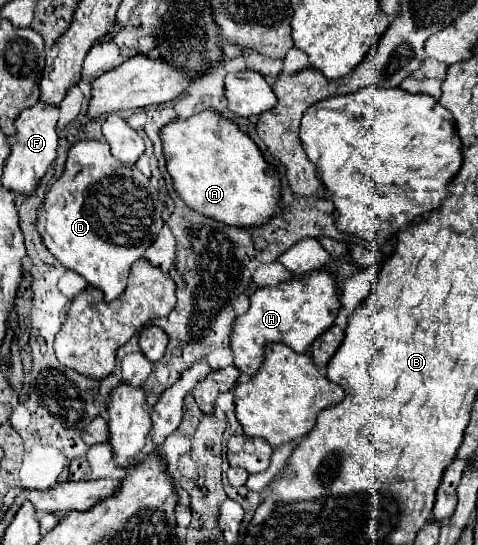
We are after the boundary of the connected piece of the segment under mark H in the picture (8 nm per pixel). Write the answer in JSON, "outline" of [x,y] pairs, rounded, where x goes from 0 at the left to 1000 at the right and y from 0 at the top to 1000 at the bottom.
{"outline":[[[680,494],[655,497],[655,505],[613,508],[592,516],[575,527],[538,530],[525,541],[521,571],[496,582],[492,604],[483,611],[483,644],[492,648],[492,673],[513,688],[533,688],[546,673],[546,640],[559,629],[596,629],[621,648],[642,648],[651,629],[680,611],[709,567],[709,534],[705,534],[705,508]]]}

